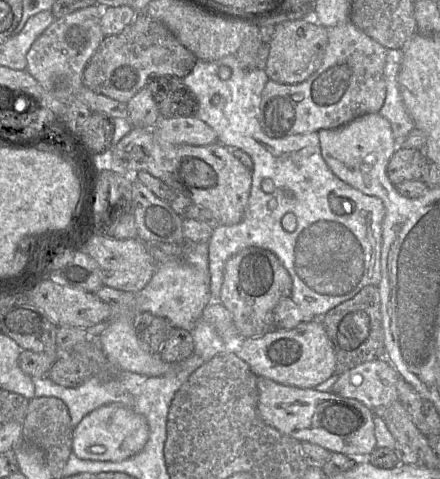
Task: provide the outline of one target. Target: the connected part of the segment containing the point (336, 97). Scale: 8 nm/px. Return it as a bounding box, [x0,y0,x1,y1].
[258,21,387,138]

